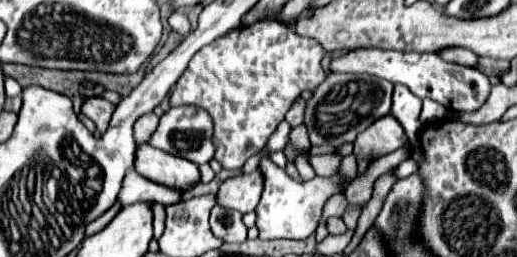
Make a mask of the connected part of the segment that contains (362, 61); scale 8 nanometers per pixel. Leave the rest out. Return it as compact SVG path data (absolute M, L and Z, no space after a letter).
M356 48L342 56L330 60L330 72L368 72L378 78L384 78L392 84L404 84L418 98L430 98L440 102L454 112L474 112L478 110L490 96L490 80L484 72L452 62L444 62L438 54L426 52L398 52L398 50L382 50L382 48Z

